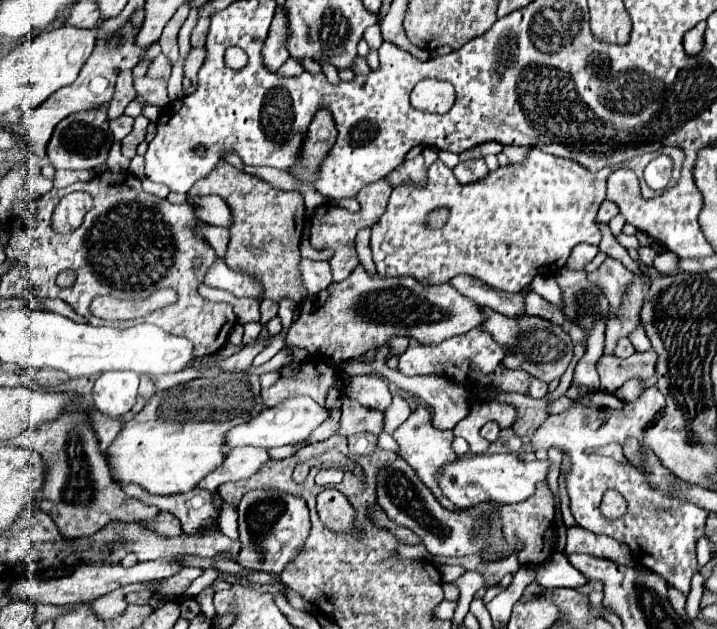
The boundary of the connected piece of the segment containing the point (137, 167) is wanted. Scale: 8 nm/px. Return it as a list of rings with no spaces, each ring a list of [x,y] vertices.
[[[136,155],[134,156],[134,158],[132,158],[130,162],[128,172],[142,180],[145,178],[144,167],[145,167],[144,158],[140,155]]]

